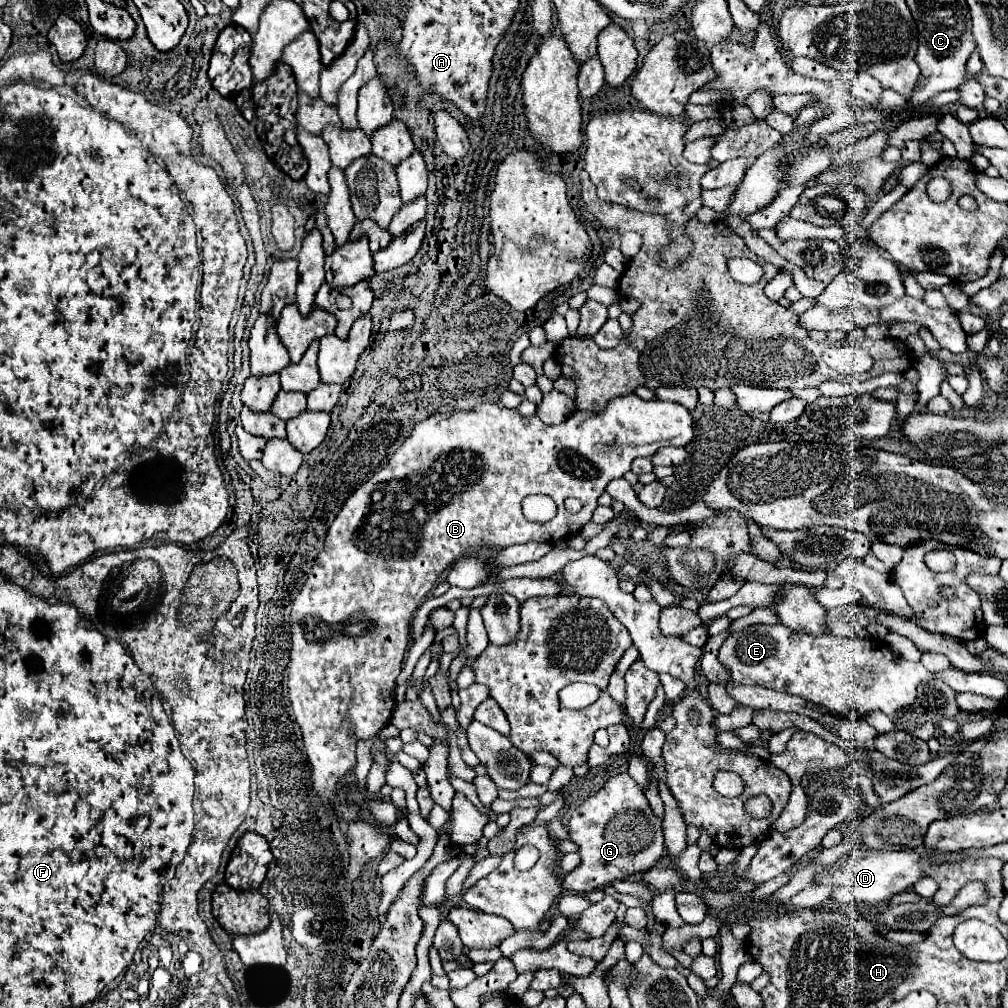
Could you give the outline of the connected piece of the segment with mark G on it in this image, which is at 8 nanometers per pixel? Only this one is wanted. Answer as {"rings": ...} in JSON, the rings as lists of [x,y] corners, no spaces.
{"rings":[[[628,773],[608,779],[608,783],[578,809],[574,809],[568,835],[578,845],[580,865],[562,879],[564,891],[588,895],[596,889],[608,887],[616,879],[630,879],[656,867],[664,855],[662,819],[654,815],[648,799]]]}

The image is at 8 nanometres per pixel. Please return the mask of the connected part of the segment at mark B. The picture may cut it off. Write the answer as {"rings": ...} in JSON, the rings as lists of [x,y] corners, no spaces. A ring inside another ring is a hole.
{"rings":[[[634,393],[612,399],[606,405],[606,409],[600,411],[600,413],[576,411],[572,417],[568,417],[564,423],[559,425],[546,425],[536,415],[524,417],[516,409],[506,409],[506,407],[496,405],[496,403],[484,403],[484,405],[476,405],[474,409],[456,411],[456,413],[448,413],[448,415],[436,413],[436,415],[416,423],[412,427],[410,435],[404,439],[404,443],[396,449],[396,453],[392,457],[388,457],[388,463],[384,463],[380,467],[380,471],[376,471],[368,481],[364,481],[344,501],[340,513],[336,515],[334,523],[328,529],[328,537],[324,541],[324,549],[318,553],[318,557],[316,557],[316,561],[312,565],[312,571],[308,573],[308,579],[302,585],[302,589],[300,589],[296,601],[294,601],[294,609],[292,609],[292,615],[290,615],[292,649],[290,649],[290,663],[288,663],[288,695],[290,695],[290,703],[292,703],[292,711],[294,711],[296,723],[300,725],[300,731],[302,731],[302,737],[304,737],[304,747],[306,747],[306,753],[308,753],[308,761],[312,765],[312,787],[318,793],[318,797],[322,799],[322,803],[324,805],[332,803],[334,793],[336,793],[336,783],[340,781],[340,777],[346,771],[350,771],[356,765],[356,741],[360,741],[360,739],[366,741],[366,739],[376,737],[378,731],[390,721],[392,709],[394,709],[394,703],[396,703],[394,701],[394,685],[396,685],[396,677],[398,677],[398,673],[402,669],[402,659],[404,659],[404,653],[406,653],[406,647],[408,647],[408,639],[410,639],[410,629],[408,627],[412,623],[412,615],[420,607],[420,603],[426,599],[426,595],[432,591],[432,587],[440,581],[444,571],[452,565],[452,561],[458,561],[462,557],[468,557],[472,553],[476,555],[476,553],[482,553],[482,551],[488,553],[488,555],[494,555],[494,553],[498,553],[498,551],[502,551],[502,549],[506,549],[506,547],[510,547],[514,543],[548,541],[550,545],[558,545],[564,537],[580,533],[580,529],[590,521],[592,511],[596,509],[596,499],[606,491],[606,485],[610,481],[614,481],[614,479],[622,477],[626,471],[630,471],[630,463],[632,463],[634,457],[650,457],[660,447],[668,447],[668,445],[684,447],[684,445],[688,445],[692,441],[692,437],[694,437],[692,415],[690,415],[690,411],[686,407],[682,407],[678,403],[666,403],[666,401],[660,401],[660,399],[644,401],[638,395],[634,395]],[[532,493],[544,493],[544,495],[550,495],[556,501],[558,515],[552,521],[540,525],[540,523],[530,523],[530,521],[524,519],[520,501],[526,495],[532,495]],[[566,497],[580,499],[584,507],[578,513],[564,511],[564,499]]]}

